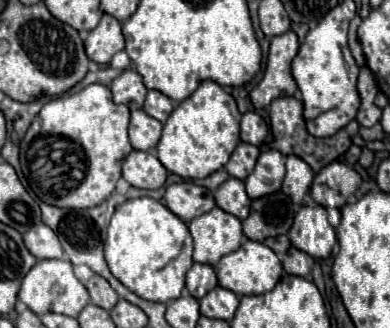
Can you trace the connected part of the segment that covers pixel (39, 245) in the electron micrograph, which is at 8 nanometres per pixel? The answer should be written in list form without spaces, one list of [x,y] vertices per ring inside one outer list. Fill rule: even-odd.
[[[36,224],[34,228],[30,228],[24,234],[24,244],[26,244],[26,248],[38,260],[44,260],[44,258],[62,258],[62,254],[64,254],[56,232],[52,228],[48,228],[46,224]]]

